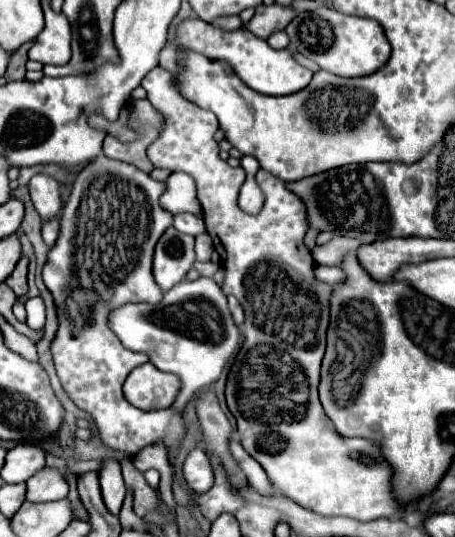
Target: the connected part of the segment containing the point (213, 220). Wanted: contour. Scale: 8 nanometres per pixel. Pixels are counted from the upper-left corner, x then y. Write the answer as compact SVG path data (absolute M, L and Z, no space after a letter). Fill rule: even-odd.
M161 67L151 69L151 71L145 75L145 79L143 79L141 85L145 87L147 99L149 99L151 103L149 103L147 99L133 101L133 111L131 111L131 115L129 115L129 127L131 127L131 131L133 131L137 137L135 137L133 141L127 141L127 143L125 143L125 141L119 141L119 139L114 136L107 134L103 141L103 151L107 157L115 159L114 150L116 149L113 146L117 146L117 159L119 159L119 161L131 163L131 165L135 165L137 169L141 169L141 171L145 171L145 173L151 173L151 171L153 171L153 165L155 165L155 167L161 167L161 169L167 167L169 171L183 171L183 173L191 175L195 181L199 181L199 201L201 201L201 207L203 207L203 221L205 221L205 225L207 225L207 233L211 235L211 239L217 239L217 251L219 251L219 257L221 257L221 265L223 265L223 269L225 269L225 279L223 279L221 289L223 289L225 295L235 295L237 301L241 303L243 311L245 311L245 323L243 323L243 337L245 337L245 341L243 341L243 347L241 347L241 351L237 353L237 357L235 357L235 361L233 361L233 365L231 365L231 369L229 369L227 385L225 385L227 407L229 407L229 411L233 413L233 417L237 419L237 431L239 431L239 441L241 441L243 449L265 469L265 473L267 473L267 477L269 477L269 481L271 481L271 485L273 485L275 491L279 491L281 495L285 495L287 499L295 501L297 505L301 505L301 507L305 507L305 509L309 509L309 511L315 511L315 513L319 513L319 515L323 515L323 517L351 517L351 519L357 519L357 521L373 521L373 519L381 519L381 517L387 517L387 519L391 519L391 517L401 517L407 509L401 509L401 507L395 503L393 495L391 495L391 483L389 483L389 481L391 481L391 467L387 467L385 459L379 455L379 449L377 449L373 443L365 441L365 439L345 439L345 437L341 437L341 435L335 431L333 423L331 423L331 421L327 419L327 415L323 413L323 407L321 407L319 397L317 397L319 367L321 367L321 359L323 359L323 353L325 353L325 333L327 333L327 327L329 327L329 299L331 299L331 295L333 295L333 287L327 285L327 283L323 283L323 281L319 281L319 279L315 279L313 273L311 273L311 275L305 275L305 273L297 271L295 267L291 267L291 265L285 261L285 257L277 257L277 255L273 255L273 251L271 251L271 249L277 249L277 237L283 237L283 235L285 235L285 239L287 239L287 237L289 237L289 239L291 239L291 237L297 239L297 237L303 237L303 235L307 233L309 223L307 223L307 207L305 207L303 199L301 199L297 193L293 195L293 191L287 189L287 183L285 183L285 181L281 181L281 179L269 175L267 171L259 169L257 181L259 181L259 187L261 187L261 191L263 191L263 195L265 195L263 209L261 209L257 215L249 215L249 213L245 213L243 209L239 209L237 199L239 199L239 189L241 189L241 185L243 185L243 181L245 181L245 171L243 171L241 167L231 167L227 161L221 161L221 159L219 159L219 143L217 143L215 137L213 137L215 131L219 129L217 117L215 117L211 111L205 111L205 109L197 107L195 103L191 103L189 99L185 99L185 97L177 91L177 87L175 87L175 77L173 77L169 71L161 69ZM151 105L153 105L153 107L159 111L159 115L163 117L163 127L161 127L161 133L159 133L159 137L157 137L155 141L153 141L153 137L155 137L155 133L157 133L157 111L155 111Z

